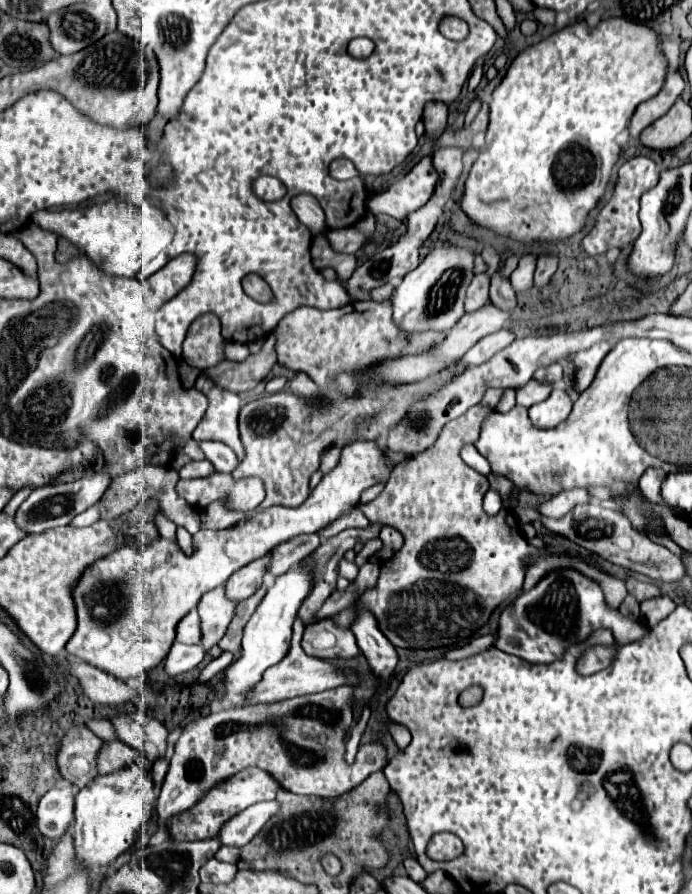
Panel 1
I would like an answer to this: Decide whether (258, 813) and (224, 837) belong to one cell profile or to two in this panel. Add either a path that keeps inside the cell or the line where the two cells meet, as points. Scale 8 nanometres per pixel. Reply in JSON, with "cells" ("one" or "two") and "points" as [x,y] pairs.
{"cells":"one","points":[[243,818]]}

